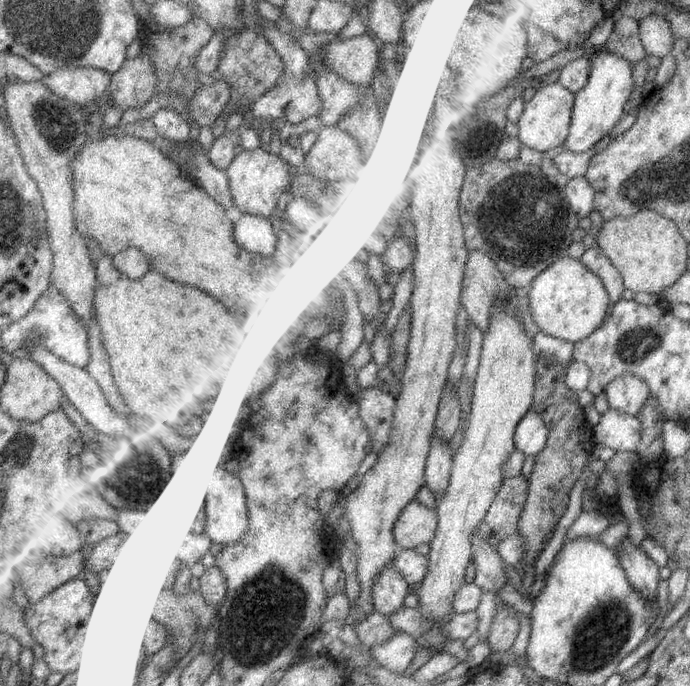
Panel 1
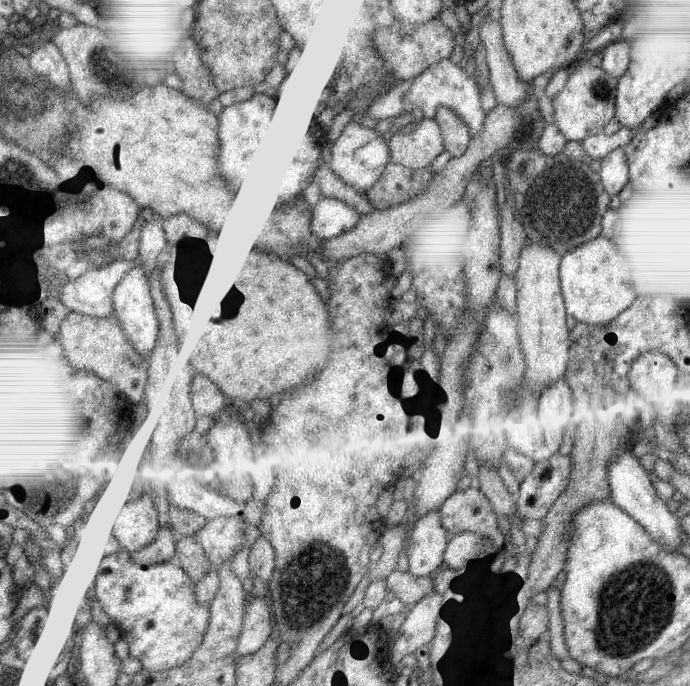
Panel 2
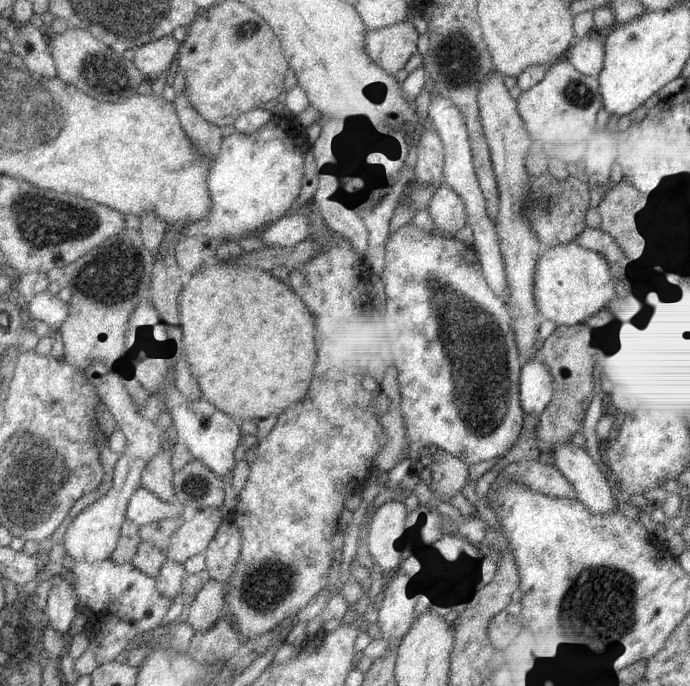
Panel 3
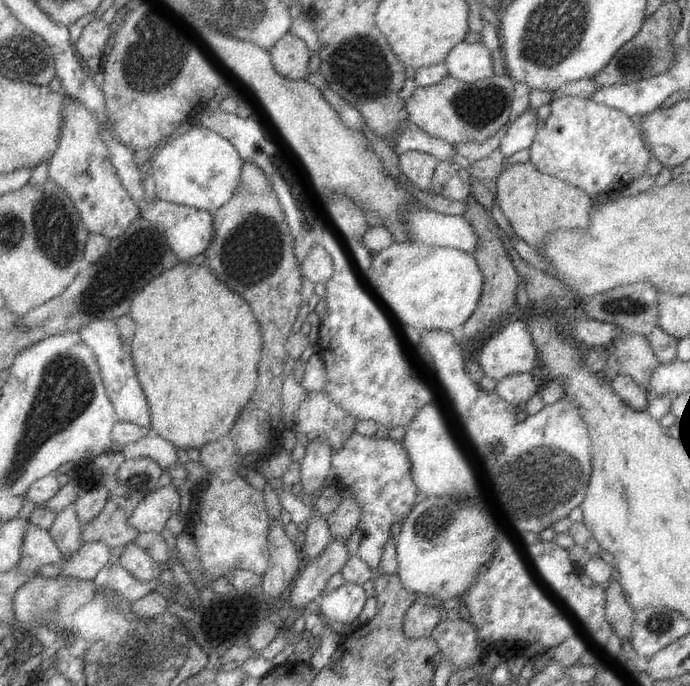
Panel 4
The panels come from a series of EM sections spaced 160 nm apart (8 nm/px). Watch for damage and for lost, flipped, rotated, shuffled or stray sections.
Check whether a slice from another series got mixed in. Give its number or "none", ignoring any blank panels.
none

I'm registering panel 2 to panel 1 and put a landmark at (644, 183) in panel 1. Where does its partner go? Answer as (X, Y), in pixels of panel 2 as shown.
(679, 173)

